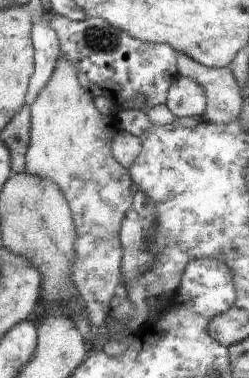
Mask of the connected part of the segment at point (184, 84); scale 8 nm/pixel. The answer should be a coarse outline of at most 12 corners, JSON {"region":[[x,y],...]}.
{"region":[[179,76],[166,106],[179,120],[202,117],[205,88]]}

